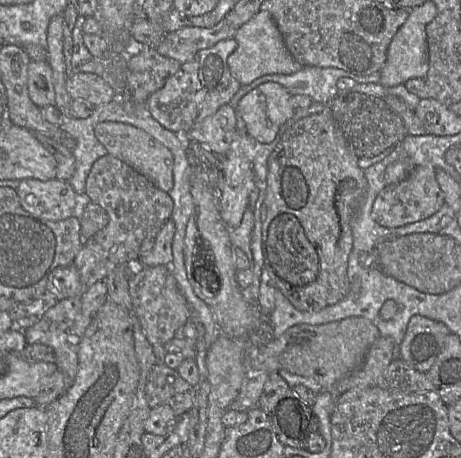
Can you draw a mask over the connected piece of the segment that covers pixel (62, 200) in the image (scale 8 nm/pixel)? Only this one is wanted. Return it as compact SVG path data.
M34 178L20 180L16 188L21 206L32 215L51 221L64 220L72 215L76 215L83 196L78 195L72 188L69 181L53 178L42 181Z

